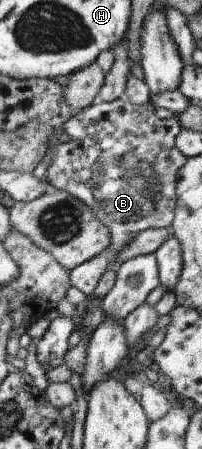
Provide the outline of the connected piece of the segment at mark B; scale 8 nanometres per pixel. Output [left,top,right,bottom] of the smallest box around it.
[43,96,186,268]

